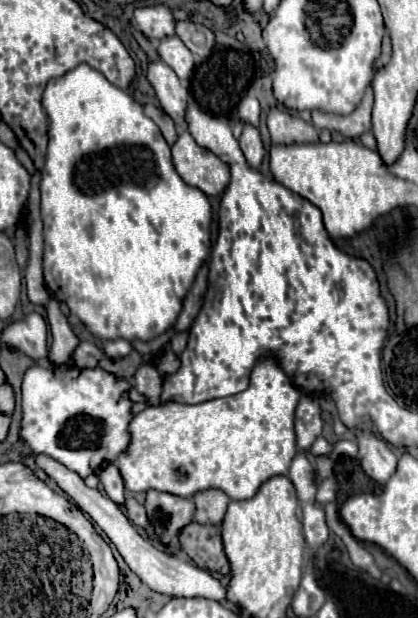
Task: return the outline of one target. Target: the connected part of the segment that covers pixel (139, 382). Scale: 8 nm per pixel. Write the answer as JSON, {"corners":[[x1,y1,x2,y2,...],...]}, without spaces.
{"corners":[[140,364,134,374,134,386,148,398,148,404,160,404,162,394,162,376,150,364]]}

